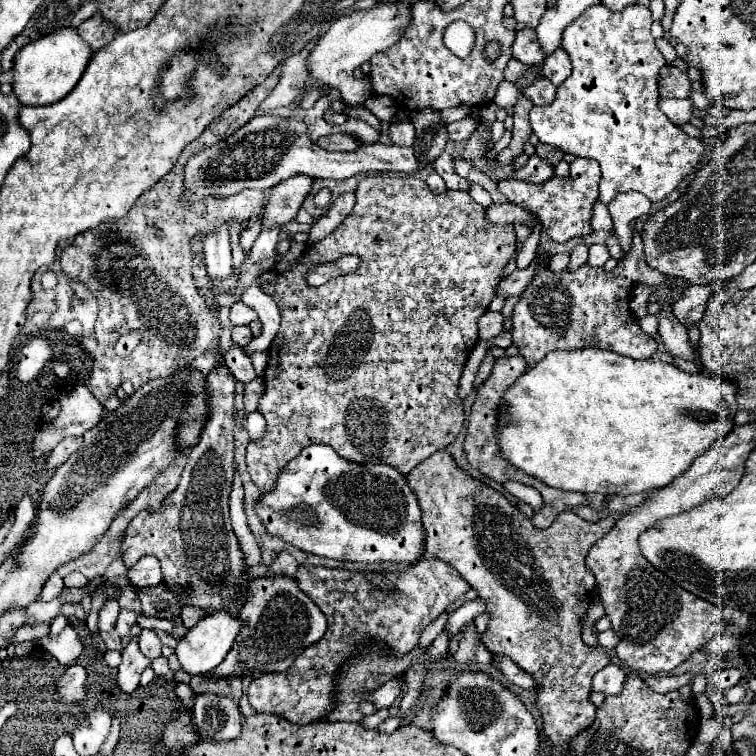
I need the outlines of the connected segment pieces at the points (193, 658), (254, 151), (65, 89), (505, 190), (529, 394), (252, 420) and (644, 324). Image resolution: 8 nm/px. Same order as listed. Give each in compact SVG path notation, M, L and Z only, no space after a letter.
M219 610L219 612L213 612L209 614L207 618L199 620L195 628L191 628L177 644L175 648L175 654L179 656L179 662L181 662L181 668L189 674L203 674L203 672L211 672L215 670L227 656L227 652L231 650L233 642L235 642L235 636L239 634L241 630L241 620L233 614L229 614L227 610Z
M263 114L247 122L235 136L223 140L215 146L205 148L203 152L195 154L185 168L185 200L201 200L205 196L221 194L231 196L245 188L257 190L271 190L279 182L295 176L305 174L311 178L333 178L345 180L349 176L361 172L417 172L421 164L413 156L413 148L405 146L383 146L383 144L367 144L359 146L355 152L327 152L319 148L307 136L307 124L293 118L281 118Z
M59 28L27 46L15 56L13 66L13 92L25 106L45 106L63 100L81 80L93 50L77 34L75 28Z
M577 158L575 162L570 163L567 178L553 176L551 180L547 180L543 184L529 184L523 180L503 180L503 182L499 182L499 192L503 196L507 196L509 202L519 204L521 208L537 214L537 218L543 224L543 230L555 242L567 242L575 236L593 234L591 218L593 218L593 206L597 202L599 178L601 178L601 168L599 168L599 164L595 164L595 160Z
M581 348L581 350L569 350L569 352L549 352L535 368L529 368L503 396L503 402L507 404L507 416L509 422L503 422L503 428L499 428L499 446L501 454L519 470L523 470L529 476L535 476L543 480L551 488L559 490L571 490L571 492L583 492L583 494L639 494L655 488L667 486L677 474L685 472L691 462L701 456L705 450L709 450L715 442L723 440L733 430L733 416L735 412L731 408L737 408L737 388L731 380L721 376L705 376L701 372L689 374L683 372L675 364L659 362L659 360L633 360L627 356L621 356L613 350L595 350L595 348Z
M255 410L255 412L251 412L247 416L247 432L249 432L251 440L263 436L263 432L265 432L265 418L263 418L263 414L259 410Z
M643 316L643 318L638 319L638 323L639 328L641 328L643 332L647 332L647 334L651 334L651 336L653 336L653 334L657 334L657 326L659 326L659 324L657 324L657 316Z

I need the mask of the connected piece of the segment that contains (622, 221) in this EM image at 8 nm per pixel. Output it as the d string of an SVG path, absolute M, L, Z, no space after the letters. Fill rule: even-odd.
M625 192L625 194L617 194L609 204L609 214L613 218L613 230L619 238L619 244L625 252L629 252L631 248L631 228L629 222L637 220L639 216L649 214L651 202L637 192Z

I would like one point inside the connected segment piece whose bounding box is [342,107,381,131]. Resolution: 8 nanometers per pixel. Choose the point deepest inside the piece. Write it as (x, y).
(361, 113)

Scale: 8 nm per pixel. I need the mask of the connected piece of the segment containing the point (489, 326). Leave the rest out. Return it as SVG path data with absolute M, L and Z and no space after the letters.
M487 310L481 318L479 318L479 340L487 342L491 338L495 338L497 334L501 334L503 330L503 314L501 312L493 312Z

